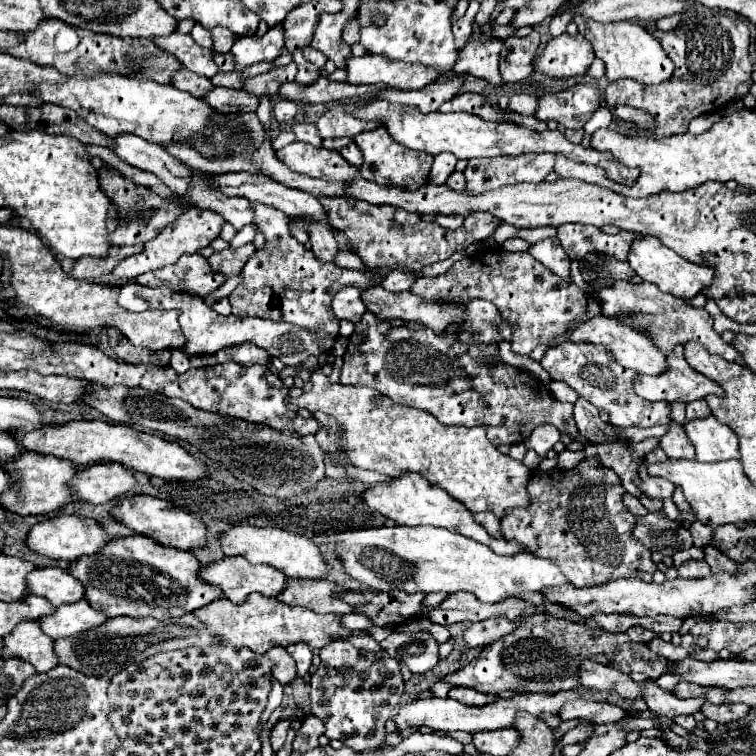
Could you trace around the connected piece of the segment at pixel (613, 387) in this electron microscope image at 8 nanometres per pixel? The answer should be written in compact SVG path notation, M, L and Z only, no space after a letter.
M566 342L560 346L550 346L542 358L542 368L552 376L552 380L566 382L572 390L576 390L582 398L592 402L596 408L604 408L610 414L610 424L630 428L650 428L656 424L668 424L670 404L668 402L648 402L634 392L634 380L638 380L638 372L630 372L630 368L620 368L620 364L606 352L606 348L598 348L596 344L586 342Z

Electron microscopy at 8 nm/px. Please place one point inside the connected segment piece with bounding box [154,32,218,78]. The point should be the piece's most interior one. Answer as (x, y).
(200, 60)

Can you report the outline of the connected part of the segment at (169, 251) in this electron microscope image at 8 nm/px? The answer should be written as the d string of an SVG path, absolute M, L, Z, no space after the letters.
M190 206L182 216L178 216L178 220L174 220L174 224L170 224L170 228L164 228L154 240L150 240L150 244L146 244L142 254L136 254L136 256L122 260L114 268L112 276L118 280L136 280L140 274L154 272L154 270L160 270L164 266L174 264L182 254L196 254L198 250L206 248L220 234L222 224L224 224L224 220L216 212Z

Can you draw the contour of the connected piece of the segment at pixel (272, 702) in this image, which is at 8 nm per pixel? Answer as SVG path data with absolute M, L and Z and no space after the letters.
M271 677L271 691L268 697L268 703L261 717L260 724L256 729L259 734L261 734L262 730L264 729L264 726L267 723L272 712L281 705L283 695L284 687L277 679Z

